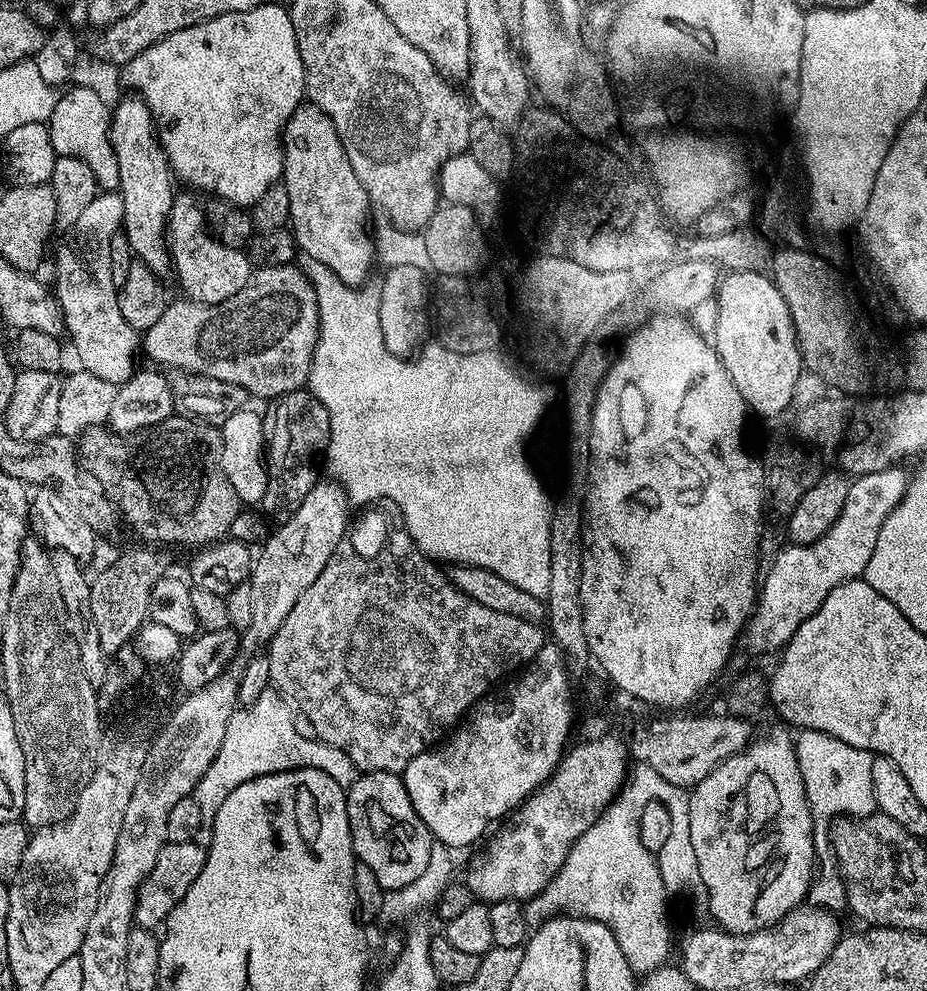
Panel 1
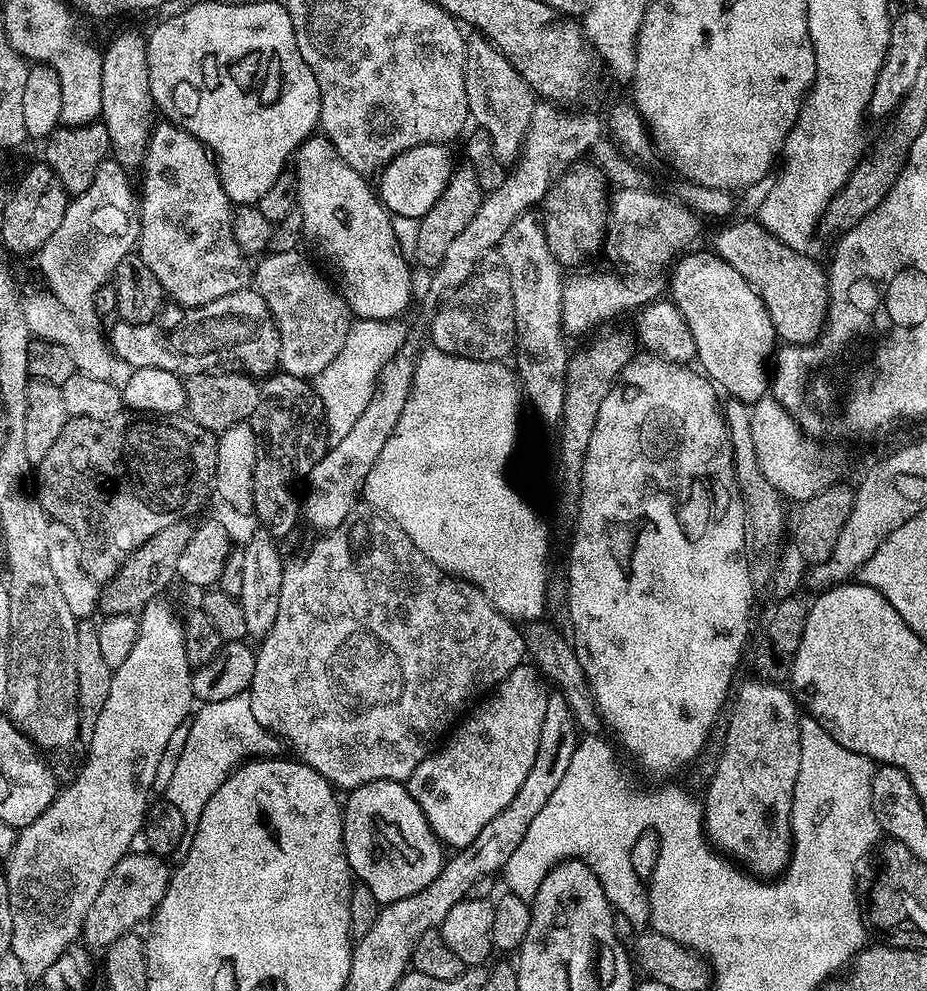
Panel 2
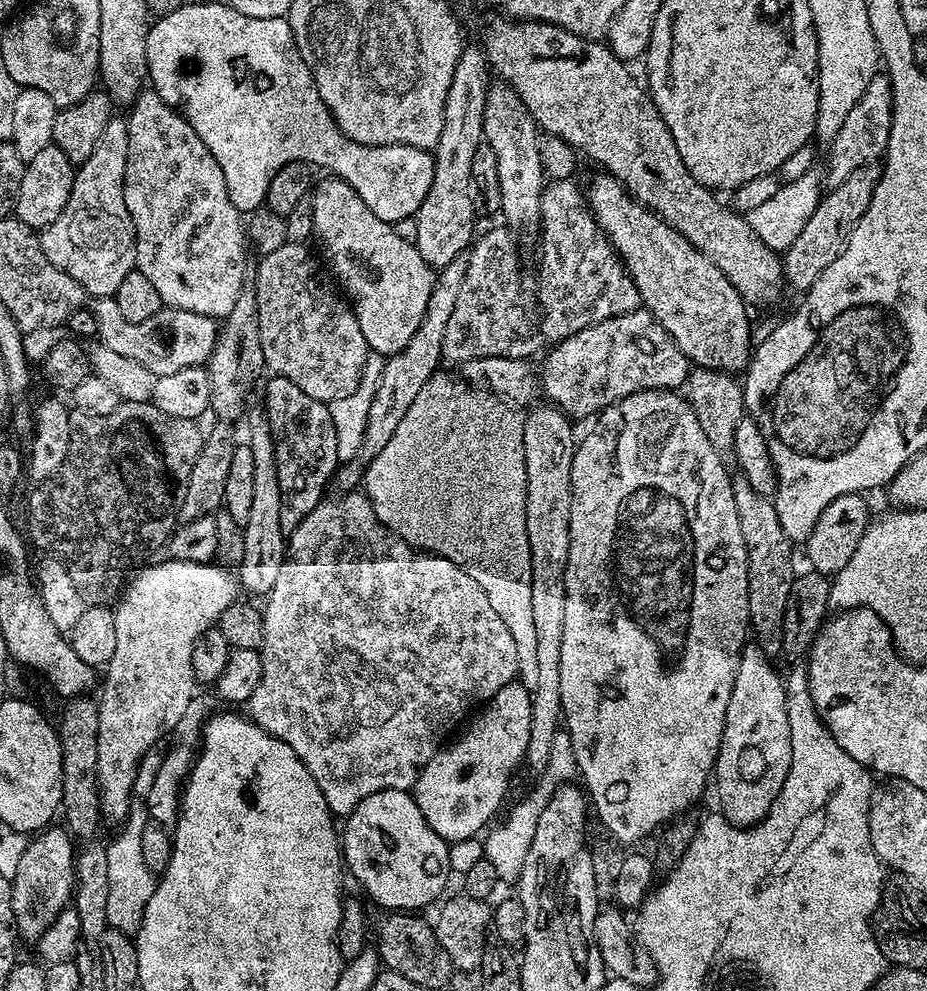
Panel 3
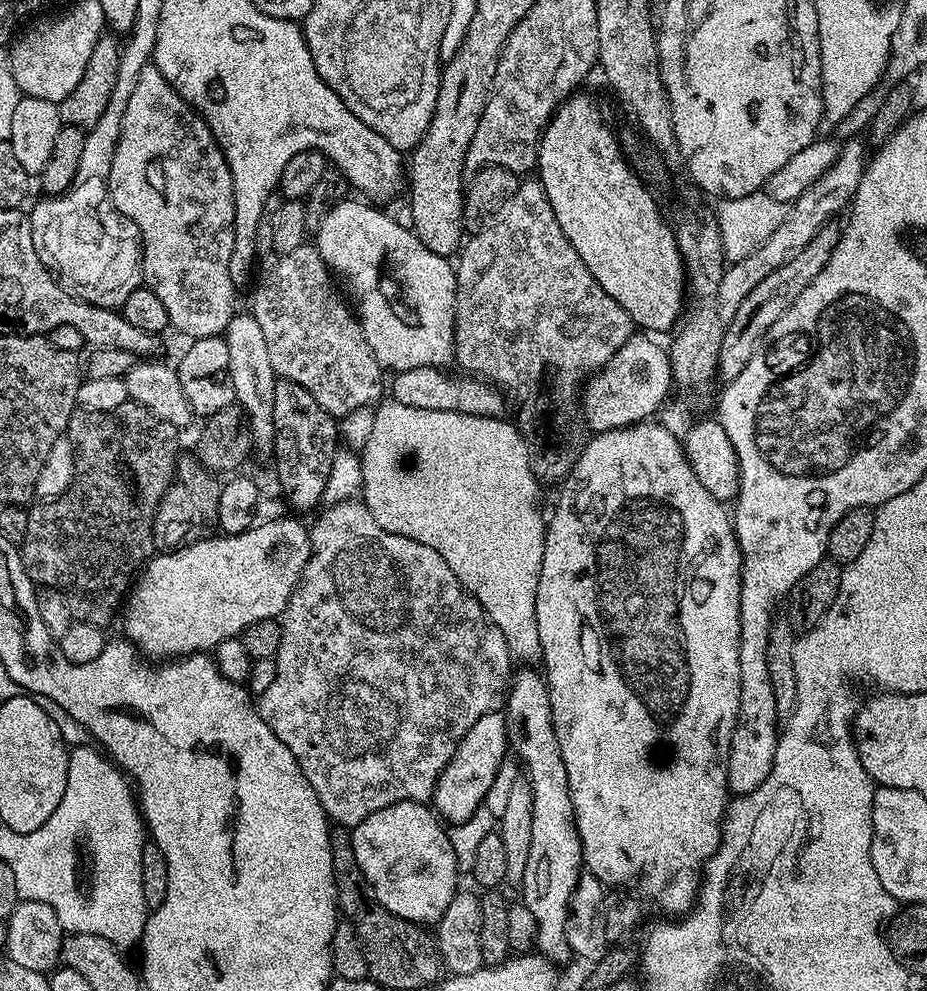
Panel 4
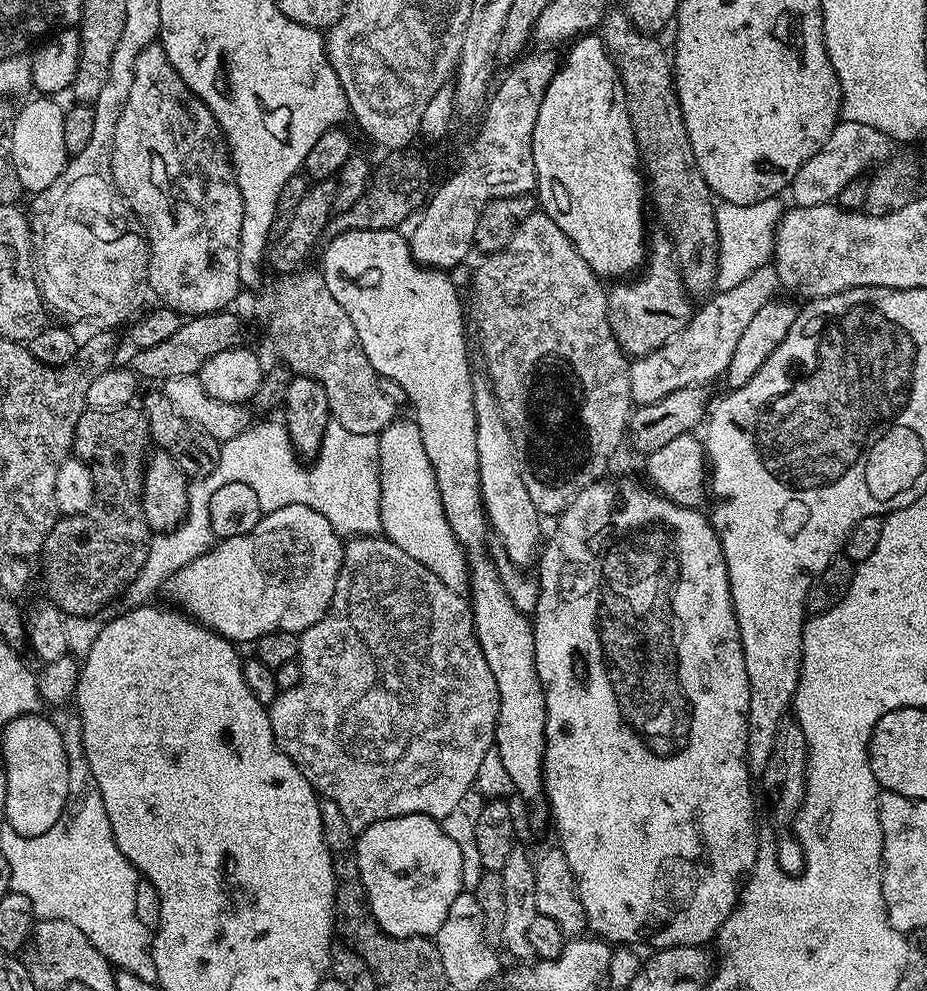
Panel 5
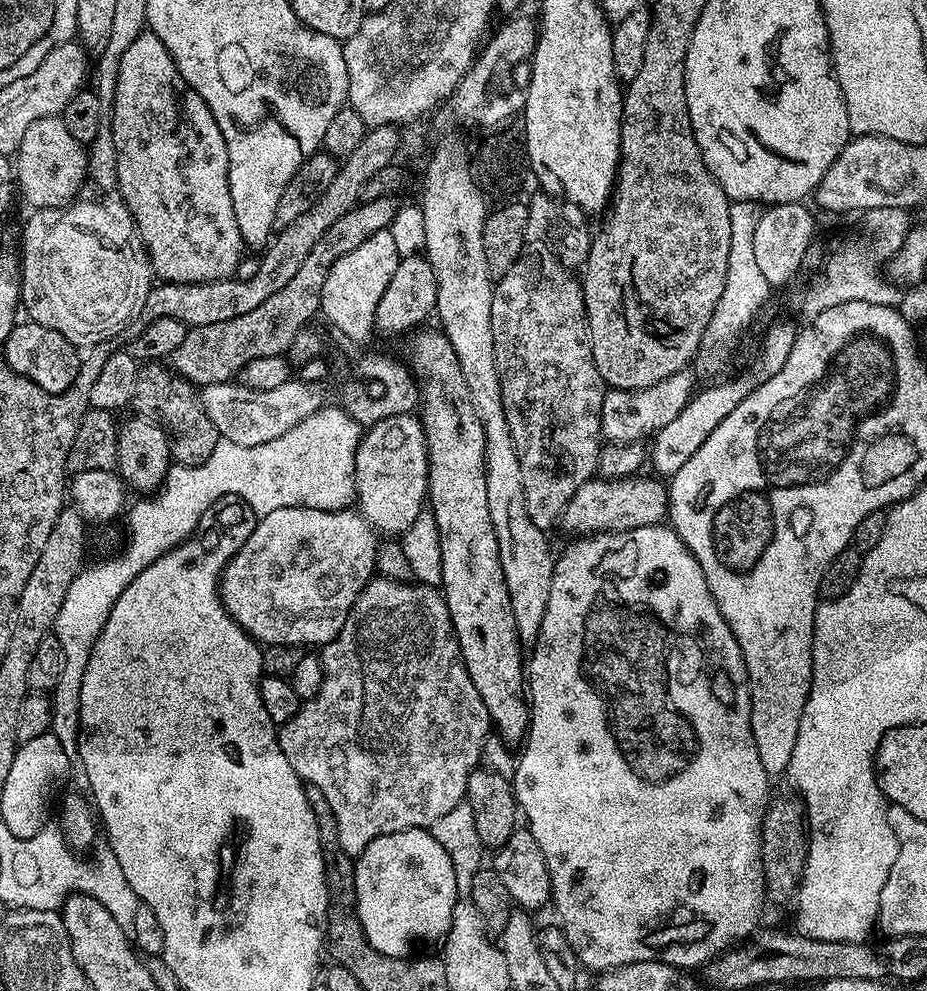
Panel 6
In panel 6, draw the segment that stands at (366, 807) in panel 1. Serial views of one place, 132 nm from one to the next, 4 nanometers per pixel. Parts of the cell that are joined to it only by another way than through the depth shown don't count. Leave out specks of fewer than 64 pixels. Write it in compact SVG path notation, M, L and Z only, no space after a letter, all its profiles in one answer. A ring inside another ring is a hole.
M411 828L398 830L394 834L382 834L382 838L374 838L374 842L370 842L366 850L355 857L354 863L356 913L370 946L374 946L378 954L411 957L417 950L423 949L420 948L423 944L443 941L448 934L454 906L461 891L454 874L454 862L450 862L450 854L446 854L442 842L438 842L438 838L434 838L429 829Z

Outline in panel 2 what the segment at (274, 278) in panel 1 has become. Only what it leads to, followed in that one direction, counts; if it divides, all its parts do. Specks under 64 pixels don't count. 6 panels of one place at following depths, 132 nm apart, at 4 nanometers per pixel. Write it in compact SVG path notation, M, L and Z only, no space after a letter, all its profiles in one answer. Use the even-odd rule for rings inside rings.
M248 286L238 289L234 294L226 294L226 298L218 298L197 308L165 306L154 319L145 324L131 324L121 319L117 319L115 323L112 336L110 332L112 351L133 369L156 367L158 370L169 370L181 378L199 372L235 370L246 372L253 378L264 378L275 373L280 363L276 322L272 320L271 312L260 293Z

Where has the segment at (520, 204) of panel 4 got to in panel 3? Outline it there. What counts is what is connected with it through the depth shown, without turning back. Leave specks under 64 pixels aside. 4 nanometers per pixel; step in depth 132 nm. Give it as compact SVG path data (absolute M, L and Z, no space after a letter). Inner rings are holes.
M575 179L552 180L540 199L540 244L548 248L548 264L552 267L552 277L548 280L548 313L544 316L540 328L551 342L559 342L580 330L605 322L615 316L624 315L641 307L640 295L628 275L624 261L616 255L612 243L592 217L585 193L575 184ZM499 226L500 228L492 228L484 237L477 239L471 245L470 251L467 253L468 265L466 266L466 278L462 282L462 290L458 294L458 302L454 306L454 310L450 314L450 322L446 322L446 334L442 334L442 350L444 351L443 359L456 360L456 362L463 362L470 359L480 358L498 358L505 356L508 359L520 359L530 357L532 351L536 348L536 332L532 329L532 320L528 317L528 312L524 309L524 288L520 285L520 256L516 253L516 244L513 233L507 227Z

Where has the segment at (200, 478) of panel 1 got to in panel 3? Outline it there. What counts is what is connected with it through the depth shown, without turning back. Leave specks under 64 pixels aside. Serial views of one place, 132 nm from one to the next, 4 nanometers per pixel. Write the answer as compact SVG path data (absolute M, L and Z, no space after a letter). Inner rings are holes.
M121 402L114 414L101 416L72 412L66 462L51 480L39 485L40 492L29 494L24 528L31 545L63 561L87 607L111 605L121 595L128 575L143 563L142 554L167 545L186 498L190 470L204 445L205 433L198 425L196 420L171 417L152 402Z

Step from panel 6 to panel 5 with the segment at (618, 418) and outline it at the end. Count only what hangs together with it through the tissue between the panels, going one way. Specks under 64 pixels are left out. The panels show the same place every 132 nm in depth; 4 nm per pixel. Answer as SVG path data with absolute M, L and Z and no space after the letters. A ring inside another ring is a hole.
M765 266L754 270L733 289L709 295L703 301L705 304L695 309L689 324L674 334L674 338L658 346L658 350L637 356L629 363L628 377L633 405L653 404L674 390L708 386L715 376L723 377L746 326L753 321L754 314L770 303L780 291L780 279L775 267Z

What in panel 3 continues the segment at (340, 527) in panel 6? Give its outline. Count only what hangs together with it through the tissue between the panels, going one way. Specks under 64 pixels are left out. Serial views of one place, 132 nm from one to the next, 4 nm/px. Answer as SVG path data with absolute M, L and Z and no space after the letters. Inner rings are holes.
M164 558L161 564L146 567L141 567L127 581L115 605L112 614L116 635L114 658L110 658L102 672L104 689L98 697L96 787L100 797L100 811L105 821L120 822L127 817L133 803L132 787L138 782L140 760L160 739L176 729L186 706L190 706L197 695L198 685L190 670L190 654L194 654L194 642L219 621L226 606L238 600L237 577L219 563L199 564Z

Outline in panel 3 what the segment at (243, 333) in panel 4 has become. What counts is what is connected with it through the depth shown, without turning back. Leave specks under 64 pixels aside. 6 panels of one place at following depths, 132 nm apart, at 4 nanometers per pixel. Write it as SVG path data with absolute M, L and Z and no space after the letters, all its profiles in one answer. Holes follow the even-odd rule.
M258 406L249 407L246 412L247 420L246 446L251 450L254 459L253 504L249 517L242 526L245 553L238 569L238 580L241 587L245 587L250 593L266 596L278 578L287 548L286 535L280 528L282 492L278 486L273 438L263 409Z

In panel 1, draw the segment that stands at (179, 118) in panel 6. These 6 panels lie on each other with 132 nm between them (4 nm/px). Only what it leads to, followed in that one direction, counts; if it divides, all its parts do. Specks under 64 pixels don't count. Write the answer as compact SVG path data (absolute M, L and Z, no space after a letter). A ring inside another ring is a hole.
M184 190L184 193L173 195L172 209L168 215L168 254L170 257L170 268L174 273L176 271L176 280L180 283L180 288L185 297L190 300L197 300L199 304L217 304L218 302L226 302L228 298L234 298L234 294L238 294L238 290L242 290L242 286L246 286L246 282L252 276L254 265L248 259L247 251L231 248L226 246L212 235L204 218L204 205L198 199L195 200L193 193Z

